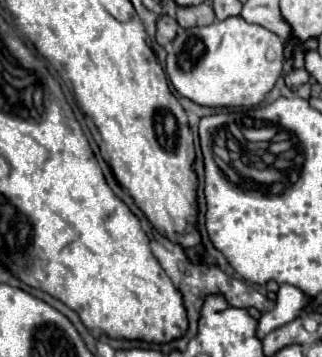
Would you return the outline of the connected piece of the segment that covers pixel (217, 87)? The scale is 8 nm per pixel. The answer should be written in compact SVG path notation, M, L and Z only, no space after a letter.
M227 18L223 22L213 22L209 26L195 26L189 30L179 30L177 38L167 46L167 74L175 90L195 104L209 108L225 106L259 106L263 98L271 92L277 78L283 72L283 42L273 32L263 26L247 24L243 18Z

